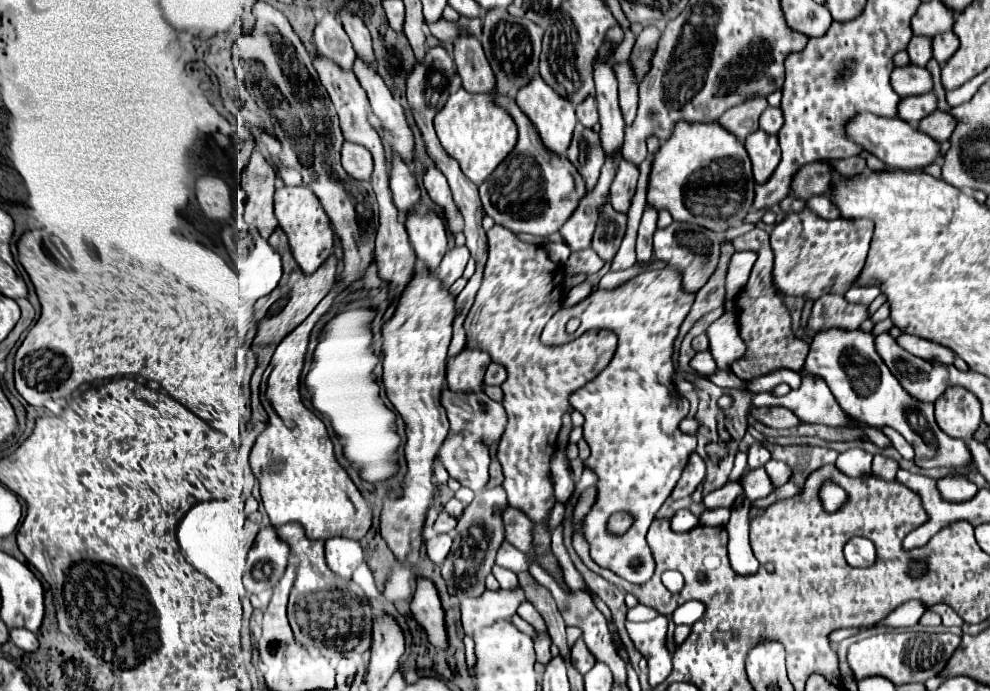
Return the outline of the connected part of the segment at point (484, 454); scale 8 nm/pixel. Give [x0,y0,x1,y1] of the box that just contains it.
[438,431,488,491]

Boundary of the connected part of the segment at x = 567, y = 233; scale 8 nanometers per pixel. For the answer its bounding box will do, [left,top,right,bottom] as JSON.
[560,157,616,251]

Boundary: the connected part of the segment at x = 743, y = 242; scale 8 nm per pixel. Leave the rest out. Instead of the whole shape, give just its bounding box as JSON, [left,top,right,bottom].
[730,229,810,381]

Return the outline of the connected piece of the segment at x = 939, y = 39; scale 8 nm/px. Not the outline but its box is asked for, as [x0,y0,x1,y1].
[932,31,960,65]

